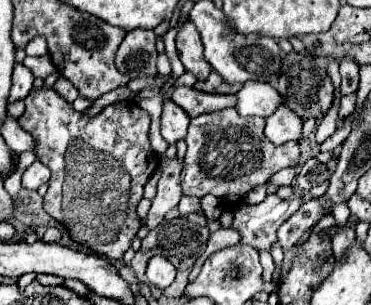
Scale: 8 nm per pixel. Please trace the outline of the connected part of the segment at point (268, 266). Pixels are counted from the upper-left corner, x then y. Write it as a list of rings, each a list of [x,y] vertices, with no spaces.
[[[259,251],[260,262],[263,267],[262,279],[265,282],[272,280],[275,264],[269,251]]]

